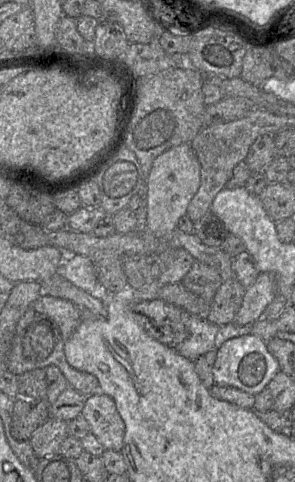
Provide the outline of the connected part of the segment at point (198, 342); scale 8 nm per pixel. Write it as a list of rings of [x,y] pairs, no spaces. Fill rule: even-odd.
[[[190,316],[190,327],[189,327],[188,337],[177,348],[172,348],[172,349],[176,349],[177,352],[183,357],[192,361],[196,361],[200,356],[214,349],[215,337],[219,329],[220,327],[218,325],[208,321],[205,317]]]

